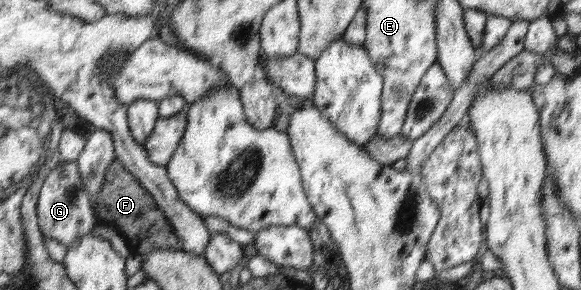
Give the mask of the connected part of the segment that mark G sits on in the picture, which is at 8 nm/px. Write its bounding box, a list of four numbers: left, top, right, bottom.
[37,161,96,247]

